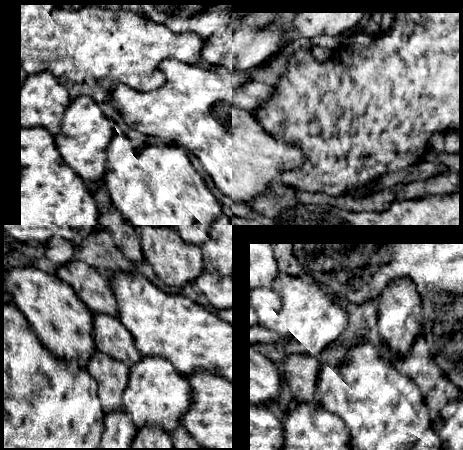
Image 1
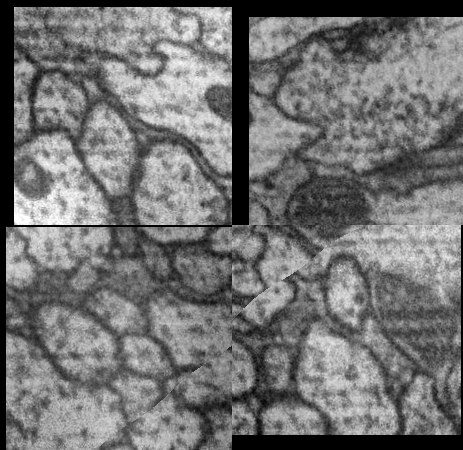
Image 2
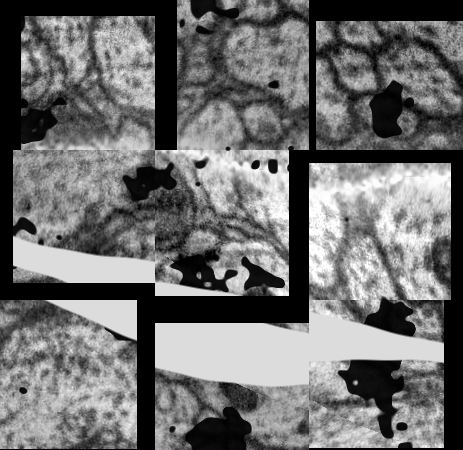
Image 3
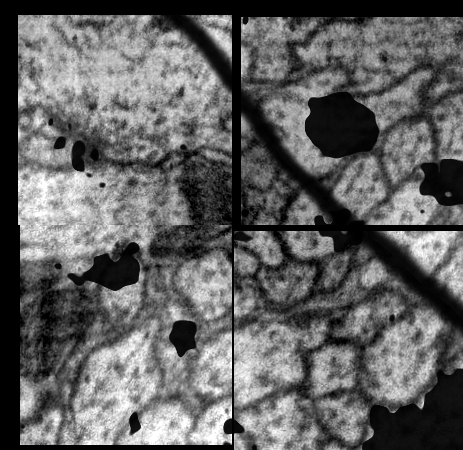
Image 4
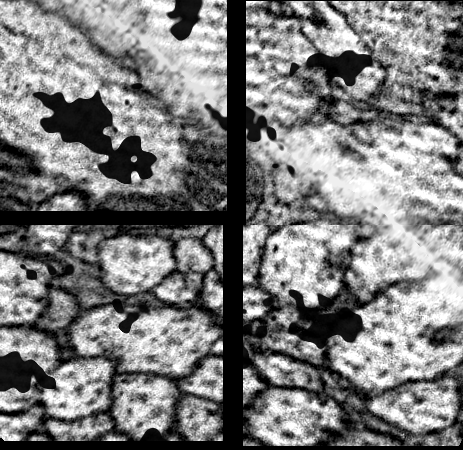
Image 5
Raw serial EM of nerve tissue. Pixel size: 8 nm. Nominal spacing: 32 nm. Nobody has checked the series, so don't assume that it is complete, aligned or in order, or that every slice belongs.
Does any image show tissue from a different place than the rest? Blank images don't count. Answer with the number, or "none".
none

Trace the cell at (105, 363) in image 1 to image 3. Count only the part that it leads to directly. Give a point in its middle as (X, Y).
(359, 27)

